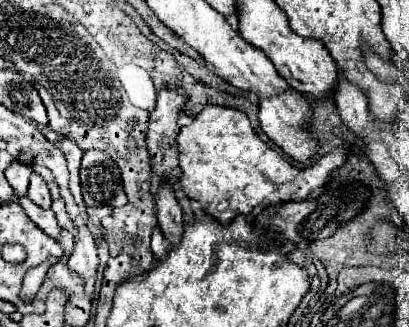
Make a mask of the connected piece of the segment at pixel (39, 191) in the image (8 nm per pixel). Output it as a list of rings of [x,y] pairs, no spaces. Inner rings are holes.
[[[31,174],[31,182],[29,182],[29,190],[27,190],[27,196],[39,204],[41,208],[51,208],[51,194],[49,194],[49,188],[45,184],[45,180],[37,174]]]

